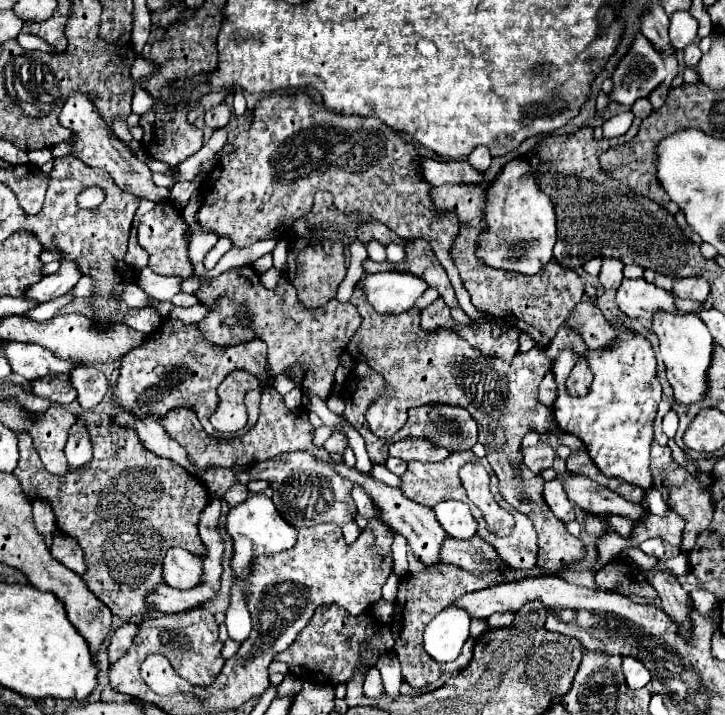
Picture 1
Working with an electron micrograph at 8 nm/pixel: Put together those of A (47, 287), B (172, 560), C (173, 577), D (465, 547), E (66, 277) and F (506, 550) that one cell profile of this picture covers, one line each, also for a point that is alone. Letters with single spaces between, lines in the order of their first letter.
A E
B C
D
F

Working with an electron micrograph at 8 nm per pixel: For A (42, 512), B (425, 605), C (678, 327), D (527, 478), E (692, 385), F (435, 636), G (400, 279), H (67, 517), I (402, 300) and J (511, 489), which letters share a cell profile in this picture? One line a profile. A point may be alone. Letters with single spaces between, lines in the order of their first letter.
A
B
C E
D J
F
G I
H

